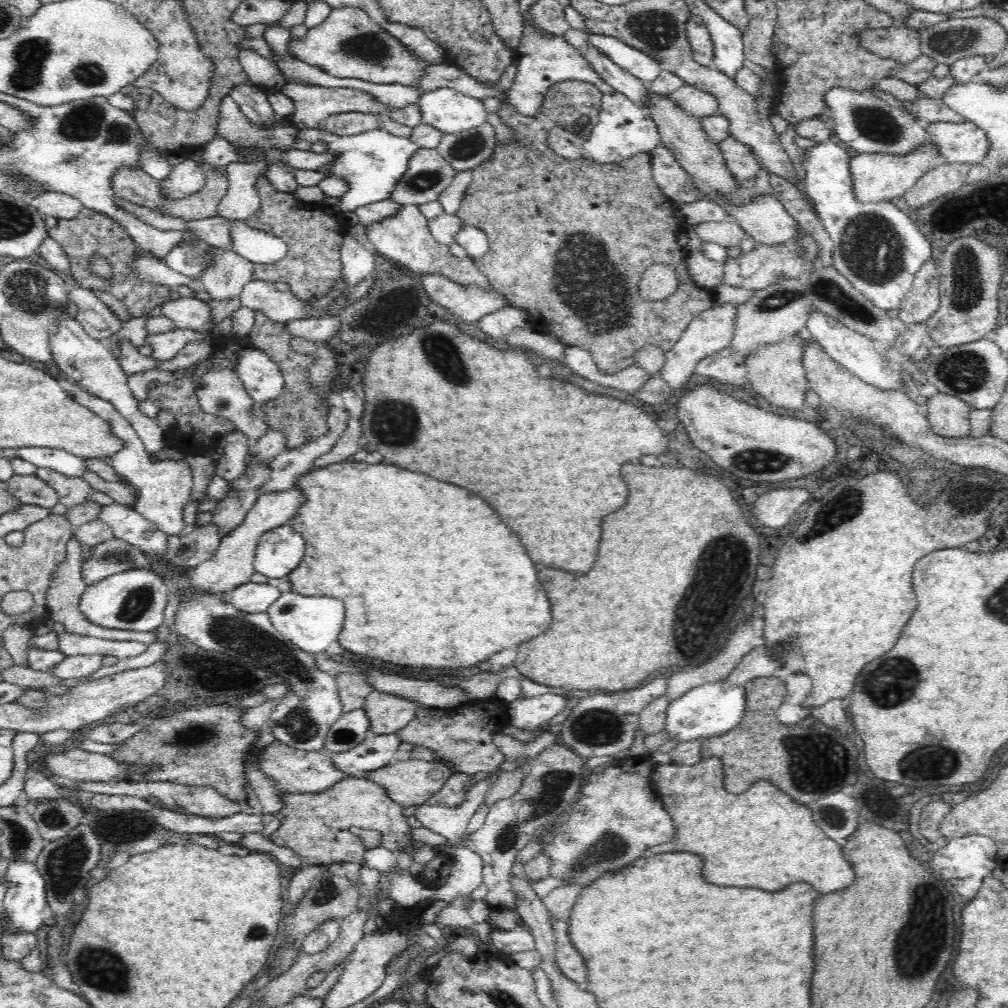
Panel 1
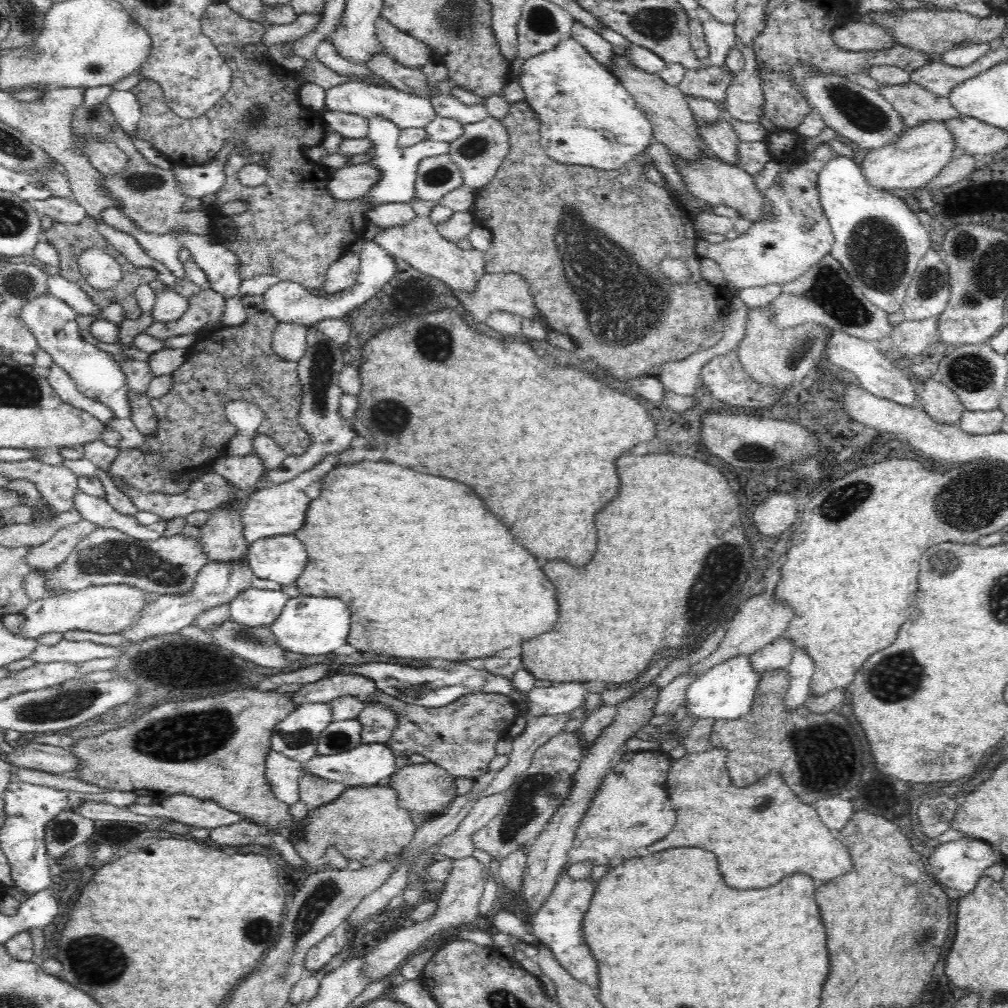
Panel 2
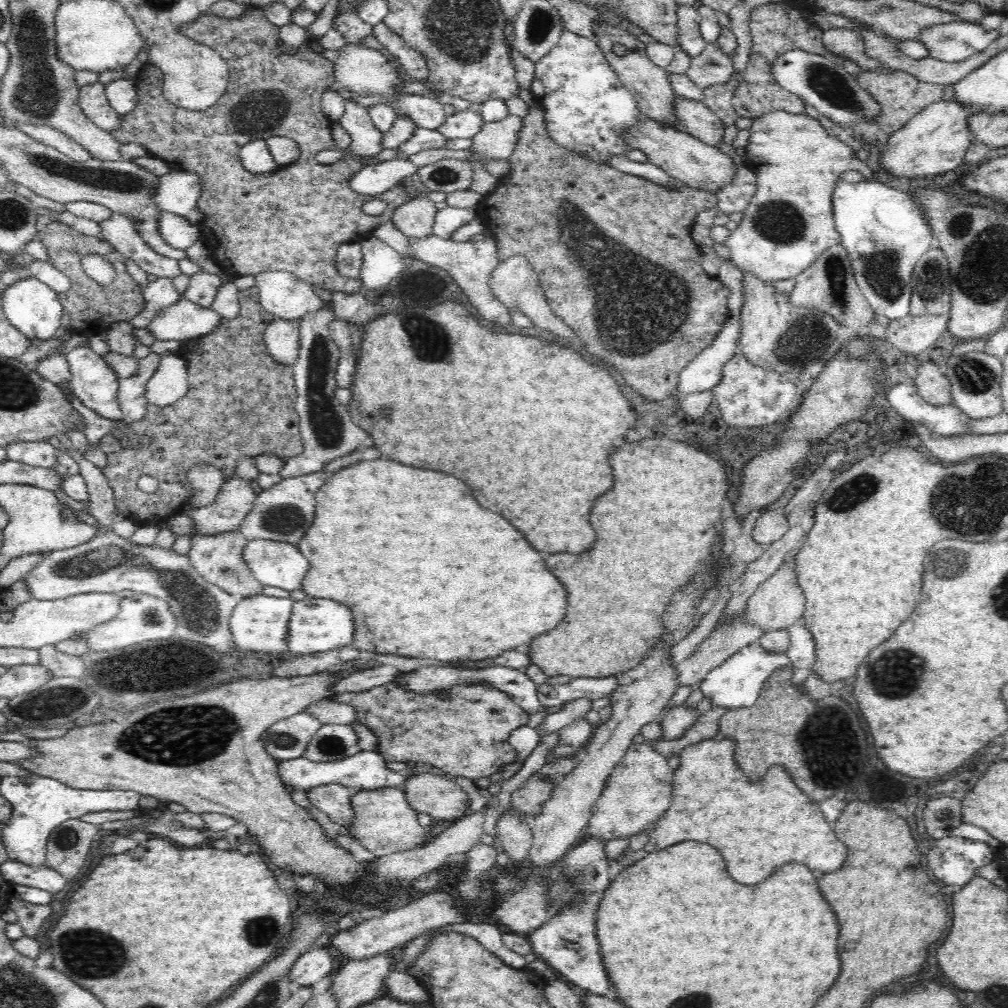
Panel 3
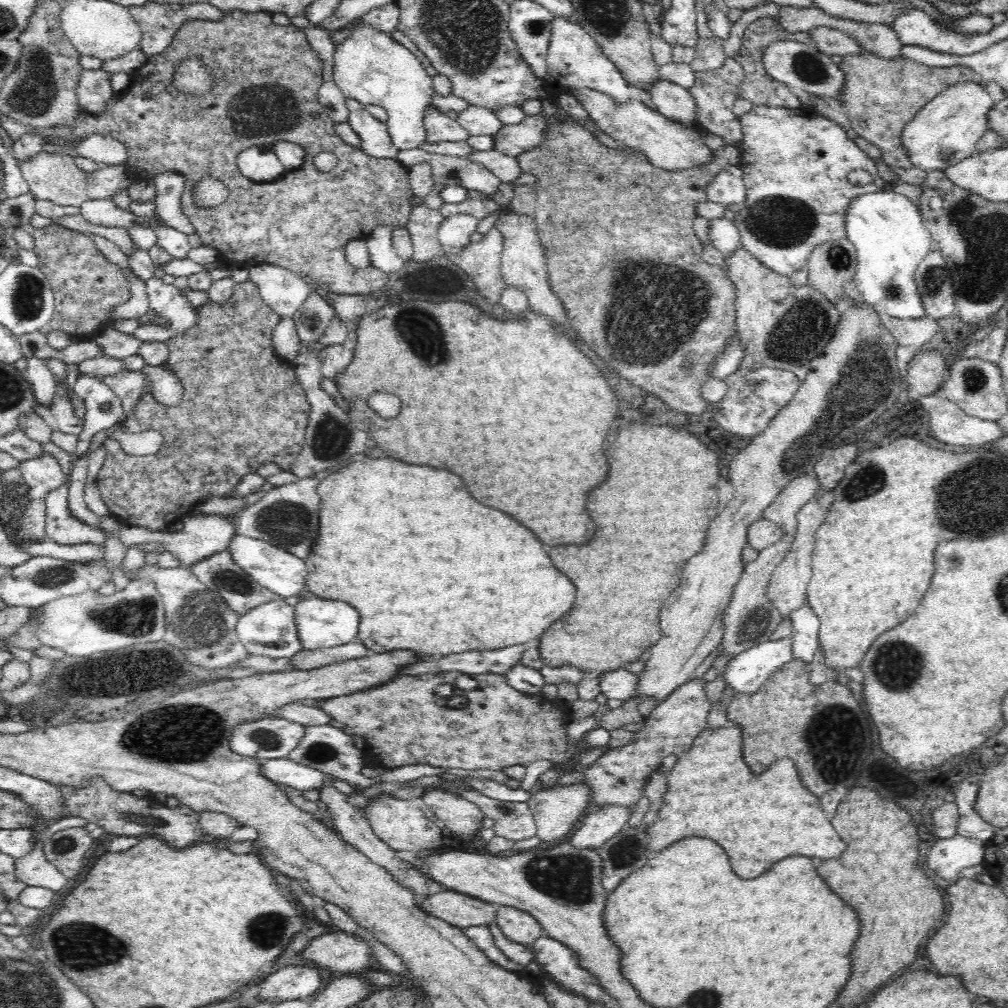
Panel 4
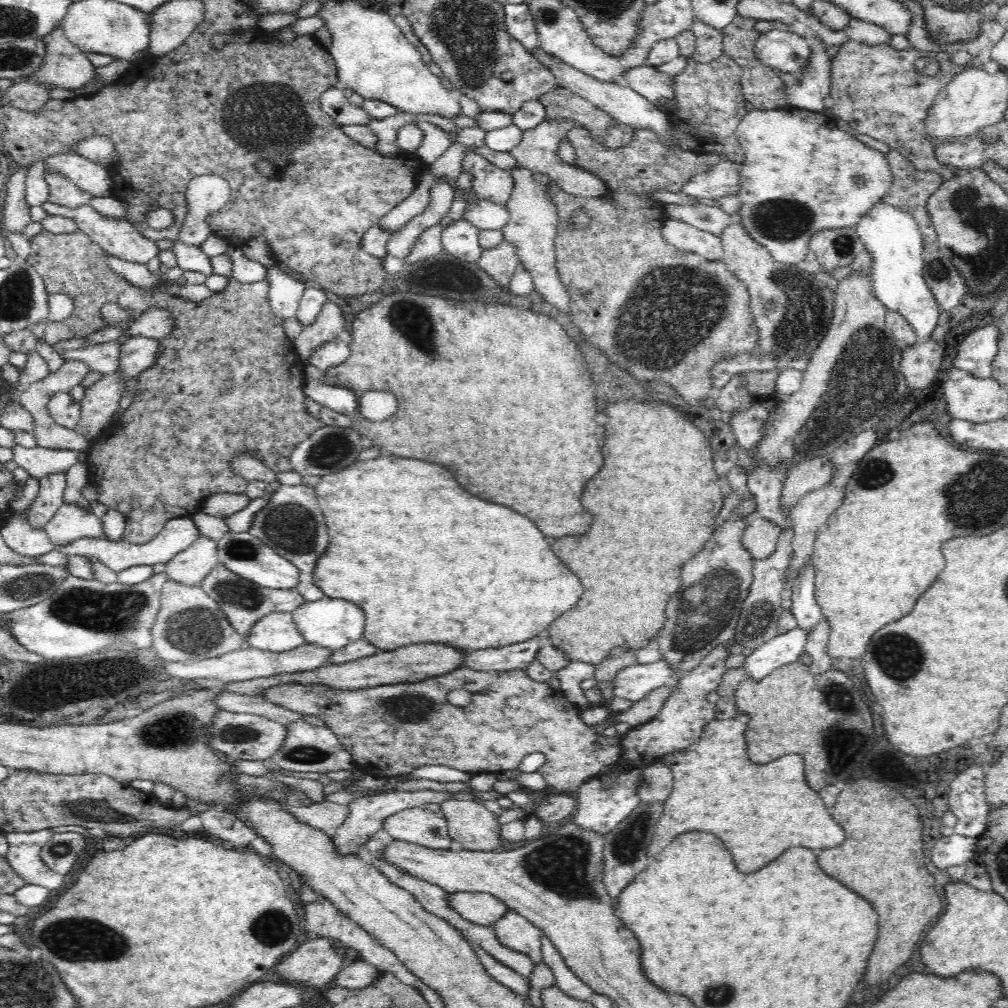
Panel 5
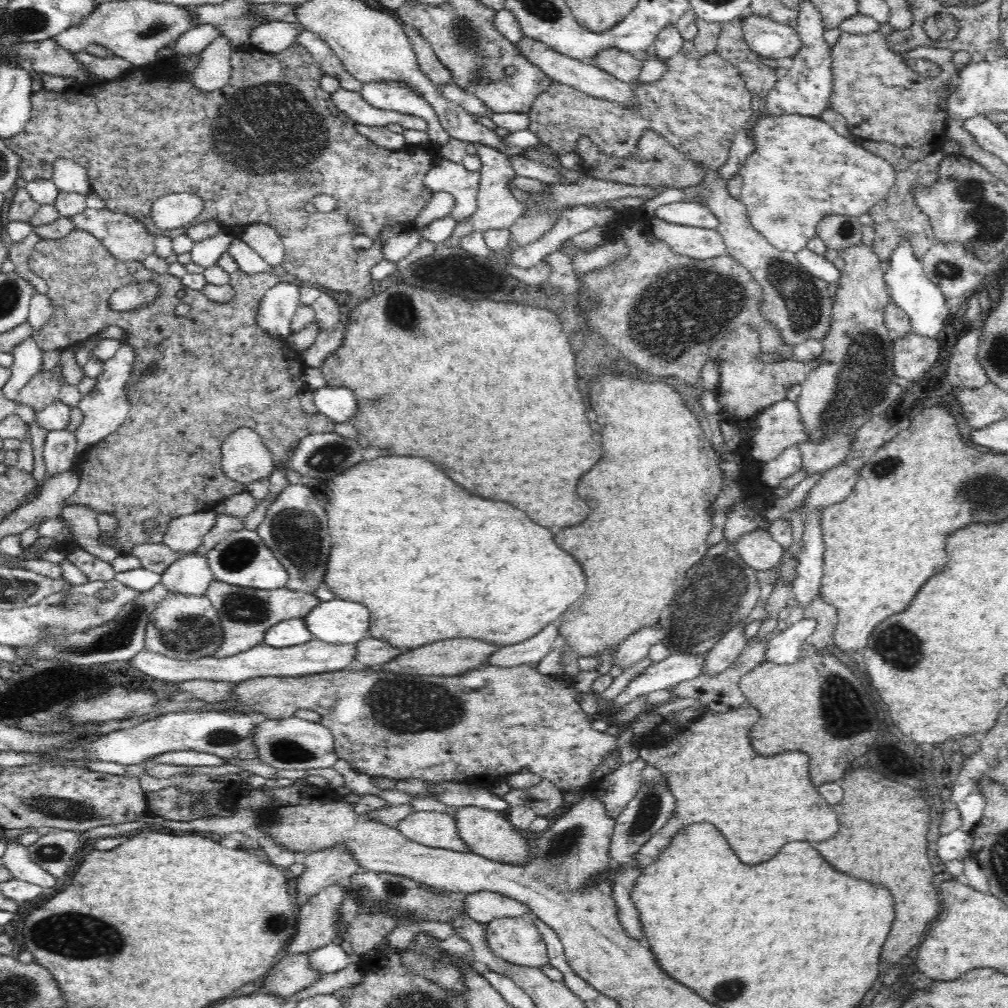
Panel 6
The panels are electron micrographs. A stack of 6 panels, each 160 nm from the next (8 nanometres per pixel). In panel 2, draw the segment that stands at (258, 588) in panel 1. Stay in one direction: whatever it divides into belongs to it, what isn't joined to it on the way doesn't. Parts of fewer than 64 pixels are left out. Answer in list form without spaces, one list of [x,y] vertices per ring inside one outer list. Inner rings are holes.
[[[255,587],[240,592],[230,606],[230,617],[248,627],[271,626],[283,611],[289,596],[282,590],[263,590]]]

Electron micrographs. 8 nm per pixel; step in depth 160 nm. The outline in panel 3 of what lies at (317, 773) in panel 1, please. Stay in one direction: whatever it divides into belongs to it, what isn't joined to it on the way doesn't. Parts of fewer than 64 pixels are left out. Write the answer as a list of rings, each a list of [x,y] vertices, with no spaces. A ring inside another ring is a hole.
[[[327,784],[309,788],[306,796],[320,812],[324,812],[332,821],[350,828],[354,822],[352,795],[356,792],[342,784]]]

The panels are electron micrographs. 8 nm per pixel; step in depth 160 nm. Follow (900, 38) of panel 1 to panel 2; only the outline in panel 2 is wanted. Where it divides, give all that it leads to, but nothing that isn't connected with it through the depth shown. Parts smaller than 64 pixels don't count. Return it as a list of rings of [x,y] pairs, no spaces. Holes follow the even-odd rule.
[[[863,19],[840,24],[833,30],[832,37],[838,48],[852,52],[884,51],[897,45],[892,33]]]

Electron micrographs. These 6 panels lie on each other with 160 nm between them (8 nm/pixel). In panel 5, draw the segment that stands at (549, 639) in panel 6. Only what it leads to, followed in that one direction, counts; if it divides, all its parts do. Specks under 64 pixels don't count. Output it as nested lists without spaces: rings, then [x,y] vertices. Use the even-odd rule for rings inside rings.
[[[539,636],[517,642],[516,644],[504,645],[498,648],[484,648],[474,650],[468,656],[464,656],[462,667],[472,670],[495,670],[504,672],[506,670],[525,669],[534,659],[539,651]]]

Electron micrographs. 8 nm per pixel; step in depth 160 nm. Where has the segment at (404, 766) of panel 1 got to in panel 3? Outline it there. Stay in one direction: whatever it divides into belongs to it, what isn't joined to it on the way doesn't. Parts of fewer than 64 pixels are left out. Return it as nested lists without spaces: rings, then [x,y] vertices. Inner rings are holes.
[[[414,773],[400,786],[410,807],[418,813],[430,815],[435,822],[458,822],[470,813],[470,800],[454,779],[440,774]]]

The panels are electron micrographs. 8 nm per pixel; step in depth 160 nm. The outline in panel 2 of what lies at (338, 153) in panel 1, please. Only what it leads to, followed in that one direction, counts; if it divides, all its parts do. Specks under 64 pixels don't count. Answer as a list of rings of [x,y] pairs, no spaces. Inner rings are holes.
[[[378,116],[369,119],[367,138],[371,140],[373,147],[369,152],[372,158],[367,163],[377,168],[381,173],[373,188],[358,199],[361,202],[371,202],[371,204],[376,205],[393,202],[412,203],[415,195],[416,172],[420,161],[428,157],[446,154],[449,151],[450,142],[428,139],[415,144],[413,150],[400,148],[398,145],[398,132],[400,132],[400,129],[400,127],[384,117]]]

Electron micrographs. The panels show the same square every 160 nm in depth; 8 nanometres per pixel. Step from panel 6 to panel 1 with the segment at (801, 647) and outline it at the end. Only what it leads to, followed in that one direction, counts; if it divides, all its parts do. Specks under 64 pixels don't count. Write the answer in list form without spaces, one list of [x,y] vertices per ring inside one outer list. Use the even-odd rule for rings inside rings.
[[[727,679],[702,684],[688,690],[680,698],[672,701],[666,709],[665,732],[672,740],[675,738],[680,743],[696,738],[712,738],[730,732],[736,728],[744,718],[747,709],[745,689],[742,686],[730,686]]]

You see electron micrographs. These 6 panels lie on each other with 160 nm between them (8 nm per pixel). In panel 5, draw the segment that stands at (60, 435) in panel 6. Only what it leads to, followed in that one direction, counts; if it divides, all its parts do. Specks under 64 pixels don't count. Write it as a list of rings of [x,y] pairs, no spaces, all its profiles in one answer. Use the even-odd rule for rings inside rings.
[[[120,371],[104,375],[88,388],[81,403],[81,416],[76,432],[86,439],[96,439],[110,425],[112,413],[123,398],[124,377]],[[52,474],[40,478],[38,496],[28,509],[28,521],[36,528],[45,527],[64,504],[66,475]]]

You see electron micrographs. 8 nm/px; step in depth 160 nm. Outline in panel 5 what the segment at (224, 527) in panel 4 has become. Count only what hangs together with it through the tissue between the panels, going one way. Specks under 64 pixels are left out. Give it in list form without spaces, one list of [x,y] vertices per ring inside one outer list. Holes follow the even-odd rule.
[[[65,502],[46,524],[45,529],[50,540],[59,547],[78,538],[99,539],[104,532],[104,525],[92,511]],[[200,535],[185,551],[166,563],[168,578],[184,585],[201,586],[202,580],[219,563],[217,542]]]

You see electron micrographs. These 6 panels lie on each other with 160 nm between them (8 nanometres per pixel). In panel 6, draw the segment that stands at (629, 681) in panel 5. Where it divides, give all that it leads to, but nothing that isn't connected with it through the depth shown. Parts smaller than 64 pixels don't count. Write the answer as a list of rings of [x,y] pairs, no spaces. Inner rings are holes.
[[[680,653],[669,655],[659,662],[652,661],[646,670],[626,685],[626,688],[614,700],[613,706],[620,708],[654,690],[670,689],[671,686],[676,686],[685,680],[692,680],[701,675],[704,663],[704,654]]]

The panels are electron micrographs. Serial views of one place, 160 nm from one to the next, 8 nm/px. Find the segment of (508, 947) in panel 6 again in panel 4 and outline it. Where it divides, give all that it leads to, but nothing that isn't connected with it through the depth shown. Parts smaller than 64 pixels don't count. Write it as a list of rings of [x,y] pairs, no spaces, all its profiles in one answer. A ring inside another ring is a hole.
[[[501,907],[495,912],[496,924],[504,935],[513,942],[531,947],[540,936],[544,936],[544,929],[530,913],[514,907]]]

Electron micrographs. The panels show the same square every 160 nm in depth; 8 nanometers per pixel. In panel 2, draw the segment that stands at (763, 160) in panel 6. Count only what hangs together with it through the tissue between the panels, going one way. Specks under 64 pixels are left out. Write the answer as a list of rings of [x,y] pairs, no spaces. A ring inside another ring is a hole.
[[[771,130],[764,140],[768,154],[778,161],[792,159],[792,168],[782,170],[776,182],[764,193],[766,208],[762,220],[754,222],[744,234],[731,241],[710,244],[706,239],[697,240],[696,254],[702,259],[712,259],[722,267],[725,287],[731,293],[768,284],[792,282],[831,252],[835,238],[820,202],[817,180],[826,163],[838,153],[823,142],[806,158],[806,139],[793,130]]]

